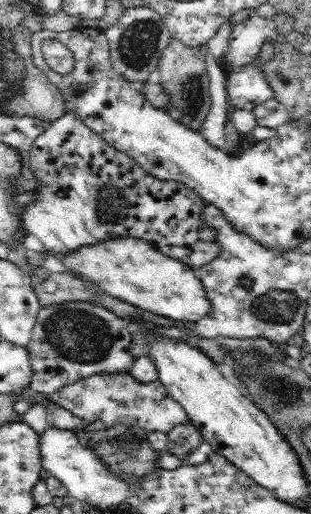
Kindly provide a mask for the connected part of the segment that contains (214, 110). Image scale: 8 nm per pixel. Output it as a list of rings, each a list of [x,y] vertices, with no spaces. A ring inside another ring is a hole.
[[[207,44],[200,45],[199,50],[206,57],[206,70],[210,79],[210,105],[208,114],[203,120],[202,126],[198,129],[201,135],[209,142],[209,145],[219,149],[225,149],[225,128],[227,112],[232,108],[227,97],[226,78],[227,73],[213,55]]]

